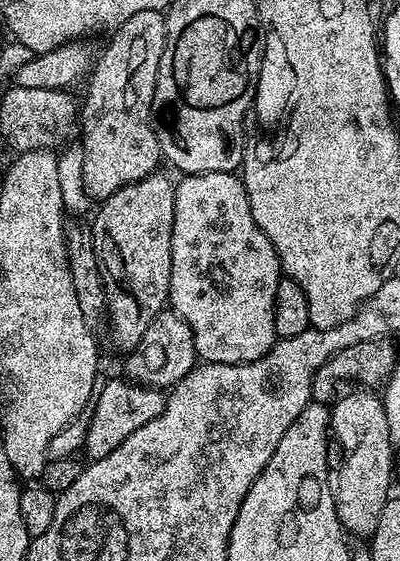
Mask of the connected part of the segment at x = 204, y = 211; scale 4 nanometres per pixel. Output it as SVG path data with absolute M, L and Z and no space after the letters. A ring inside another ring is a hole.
M236 172L191 173L175 185L171 223L171 279L168 308L183 318L194 333L194 351L202 362L246 365L263 355L278 340L273 322L275 291L283 279L271 239L259 231L251 215L244 180Z

